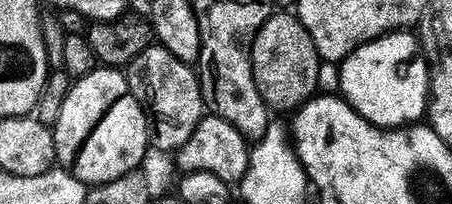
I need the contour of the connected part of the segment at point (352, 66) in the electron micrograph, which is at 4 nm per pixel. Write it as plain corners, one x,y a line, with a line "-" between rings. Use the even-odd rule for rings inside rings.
394,30
392,32
386,32
384,36
369,40
366,44
360,44
357,49
350,55
340,61
340,95
352,106
357,113
364,120
369,120
371,123
377,125
378,128
384,128
386,130
396,130
402,126
408,126
414,122
420,121
422,117
426,115
429,107
429,70
430,67
426,61
425,53
421,47
420,39
416,35
412,36
412,31
409,30

